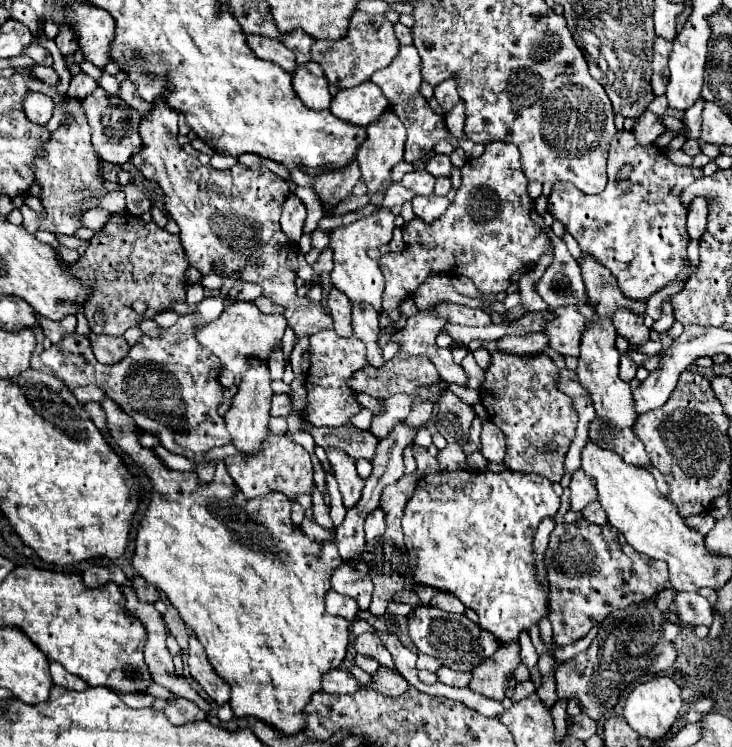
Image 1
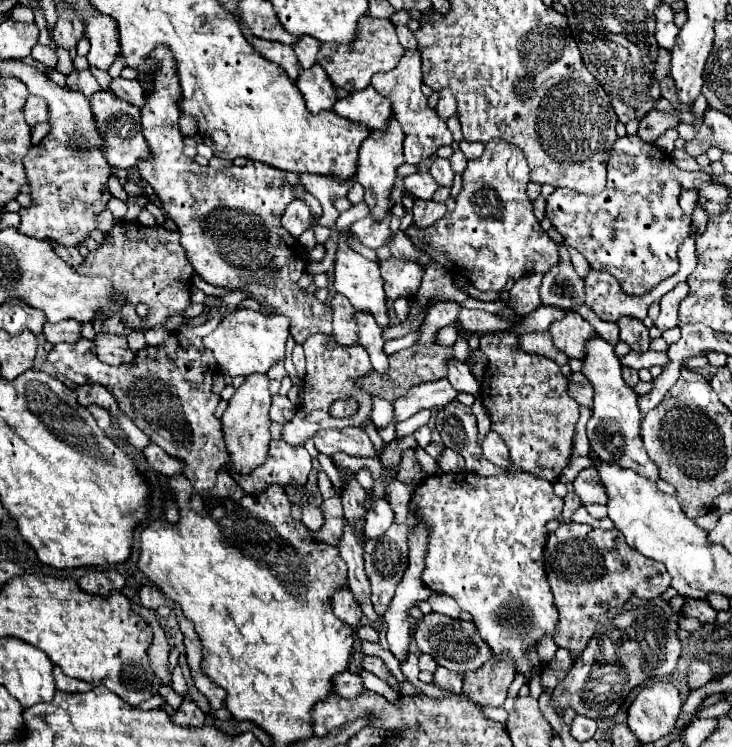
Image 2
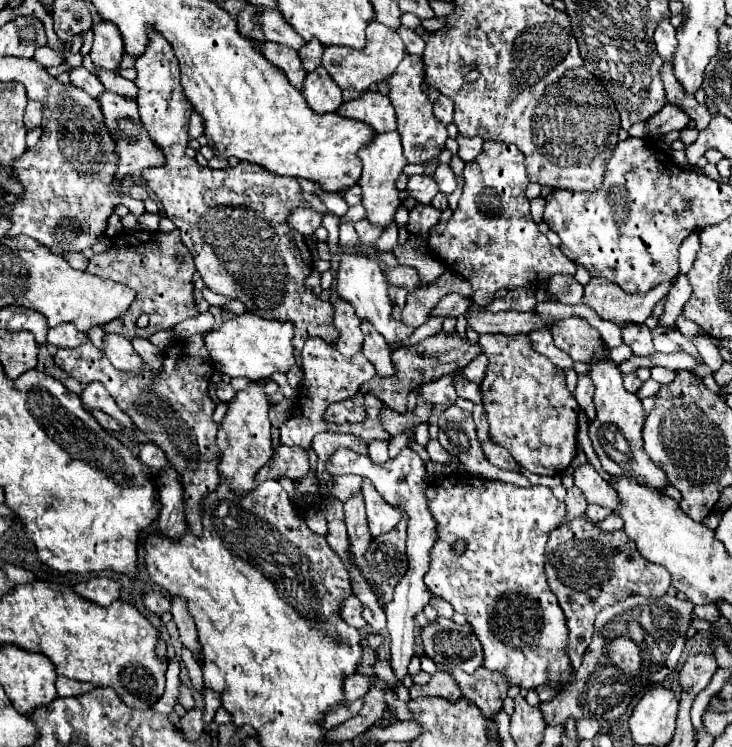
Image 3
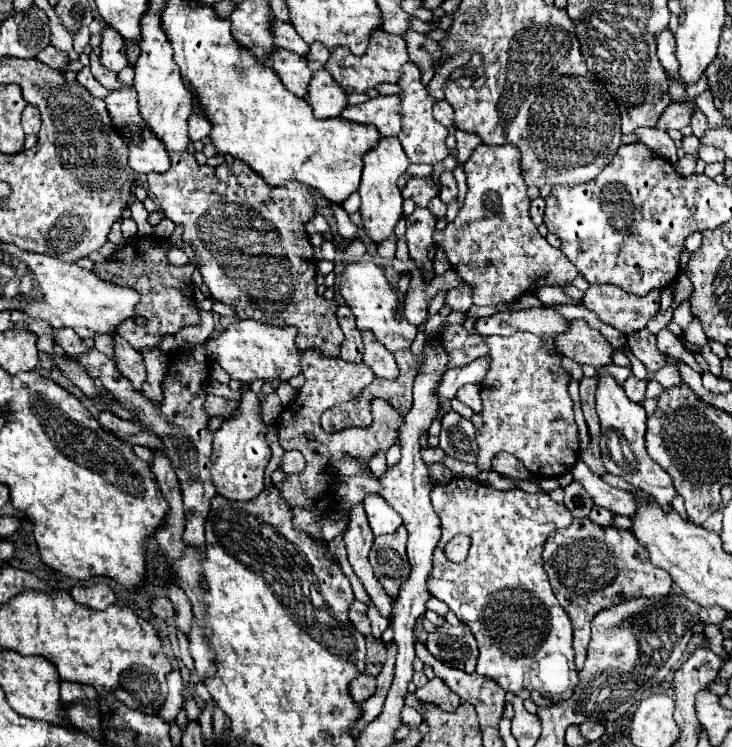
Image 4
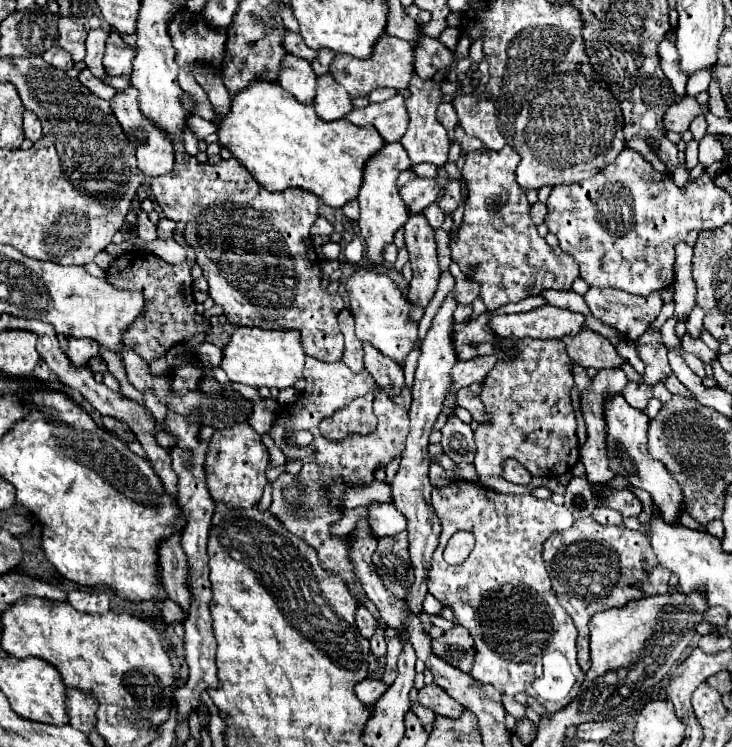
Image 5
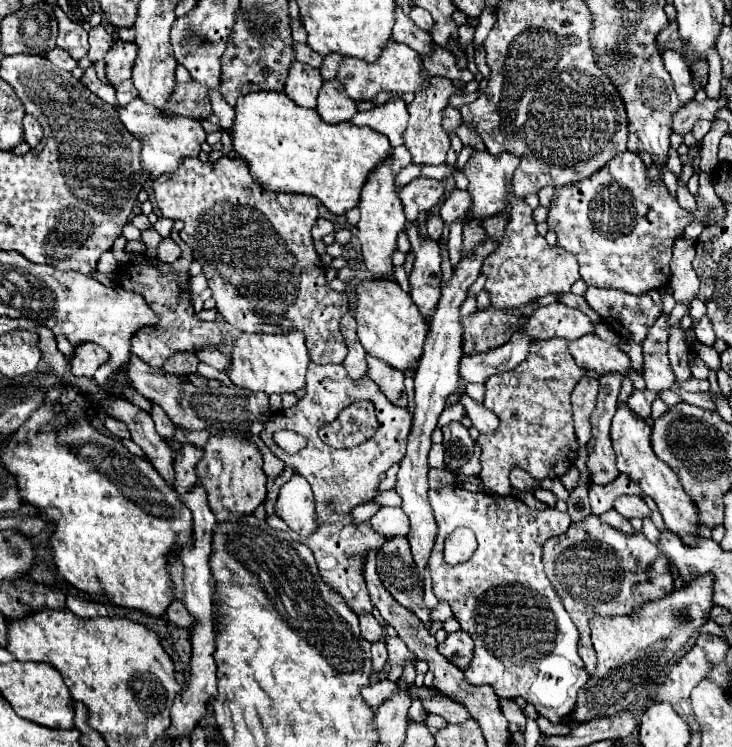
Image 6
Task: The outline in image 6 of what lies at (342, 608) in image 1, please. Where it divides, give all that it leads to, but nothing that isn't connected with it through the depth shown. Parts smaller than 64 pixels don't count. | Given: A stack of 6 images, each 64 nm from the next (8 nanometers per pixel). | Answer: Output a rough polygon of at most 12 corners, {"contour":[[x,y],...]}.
{"contour":[[360,616],[360,630],[368,642],[386,642],[374,616]]}

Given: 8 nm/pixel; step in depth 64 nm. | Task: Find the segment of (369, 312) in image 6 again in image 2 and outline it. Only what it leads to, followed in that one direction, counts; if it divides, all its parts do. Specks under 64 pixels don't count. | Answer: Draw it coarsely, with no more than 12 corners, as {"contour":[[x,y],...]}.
{"contour":[[338,242],[334,288],[390,326],[378,262]]}

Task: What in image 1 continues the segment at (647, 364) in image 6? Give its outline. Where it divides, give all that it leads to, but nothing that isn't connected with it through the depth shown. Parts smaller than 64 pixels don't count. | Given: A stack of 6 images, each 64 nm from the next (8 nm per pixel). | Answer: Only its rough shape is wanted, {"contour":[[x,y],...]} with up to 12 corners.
{"contour":[[616,312],[612,324],[632,346],[642,346],[650,330],[636,314]]}

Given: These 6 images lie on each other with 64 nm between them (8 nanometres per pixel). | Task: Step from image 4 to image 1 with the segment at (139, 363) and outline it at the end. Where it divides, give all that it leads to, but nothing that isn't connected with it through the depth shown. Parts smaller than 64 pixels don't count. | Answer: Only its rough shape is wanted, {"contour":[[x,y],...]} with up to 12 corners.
{"contour":[[90,334],[100,364],[116,364],[130,352],[124,336]]}

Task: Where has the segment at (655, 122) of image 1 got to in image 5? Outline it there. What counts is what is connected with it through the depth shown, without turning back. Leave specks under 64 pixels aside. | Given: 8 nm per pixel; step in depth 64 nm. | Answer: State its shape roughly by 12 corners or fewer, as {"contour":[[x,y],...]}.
{"contour":[[684,96],[664,114],[666,130],[682,134],[708,106]]}

